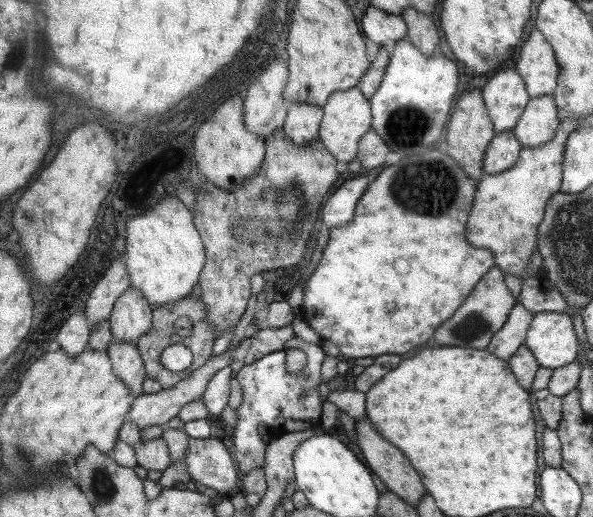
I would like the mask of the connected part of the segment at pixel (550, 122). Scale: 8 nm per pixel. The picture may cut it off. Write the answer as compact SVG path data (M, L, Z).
M540 95L528 103L512 131L523 147L535 149L555 137L560 122L554 95Z

